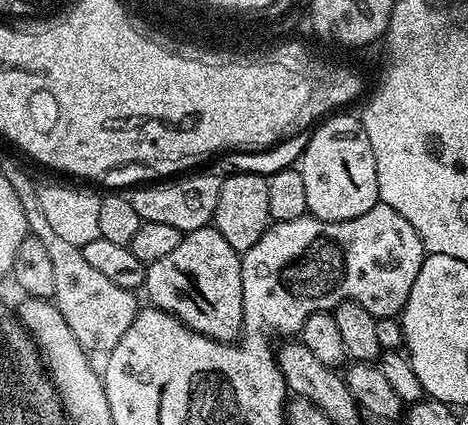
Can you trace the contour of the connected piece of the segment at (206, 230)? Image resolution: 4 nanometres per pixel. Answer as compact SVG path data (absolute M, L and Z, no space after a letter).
M209 224L189 230L183 235L174 248L162 260L147 263L144 271L143 293L148 293L148 298L153 307L173 314L184 326L189 326L196 334L213 338L216 342L236 342L244 328L244 305L242 304L242 268L240 267L241 255L230 244L226 244L222 232L218 232L215 225Z

